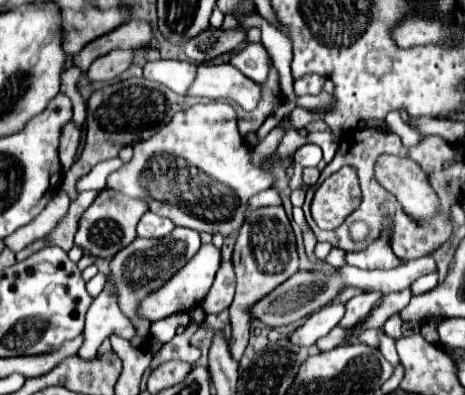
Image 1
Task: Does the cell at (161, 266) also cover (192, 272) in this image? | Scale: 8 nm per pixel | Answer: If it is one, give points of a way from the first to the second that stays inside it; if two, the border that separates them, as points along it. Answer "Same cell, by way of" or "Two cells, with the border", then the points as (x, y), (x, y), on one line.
Two cells, with the border (139, 316), (138, 310), (142, 300), (145, 300), (152, 292), (155, 292), (155, 289), (160, 289), (175, 273), (178, 273), (198, 253), (201, 245)

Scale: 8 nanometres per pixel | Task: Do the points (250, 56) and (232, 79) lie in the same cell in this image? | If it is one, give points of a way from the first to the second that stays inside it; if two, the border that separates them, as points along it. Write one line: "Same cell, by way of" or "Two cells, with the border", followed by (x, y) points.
Two cells, with the border (229, 63), (242, 72), (244, 76), (260, 85)

